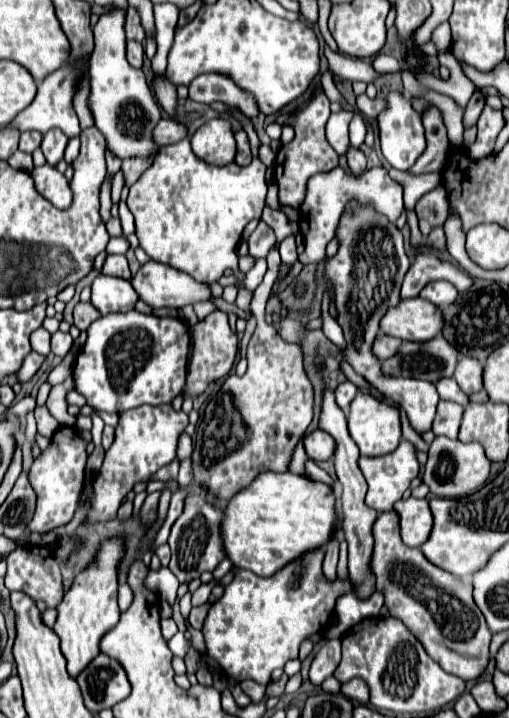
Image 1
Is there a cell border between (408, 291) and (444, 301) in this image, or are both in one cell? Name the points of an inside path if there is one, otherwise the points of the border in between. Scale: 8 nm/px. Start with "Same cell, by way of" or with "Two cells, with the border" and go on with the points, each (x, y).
Two cells, with the border (420, 297), (421, 290), (429, 282), (435, 280), (451, 282), (459, 294)

